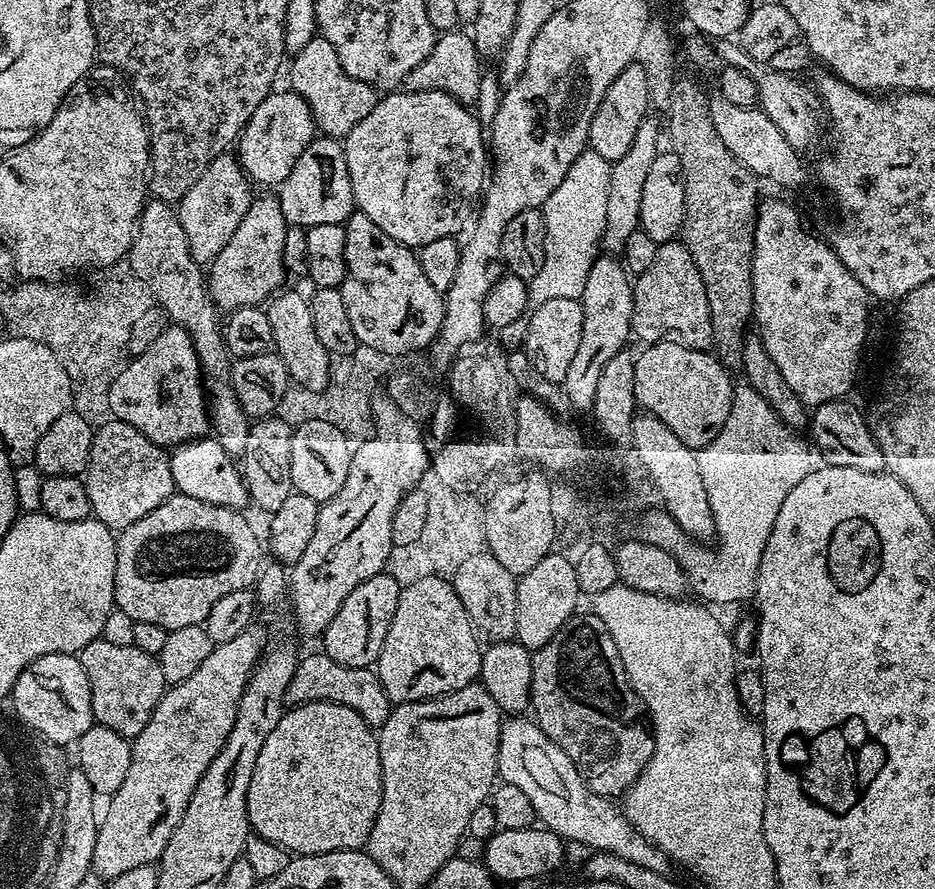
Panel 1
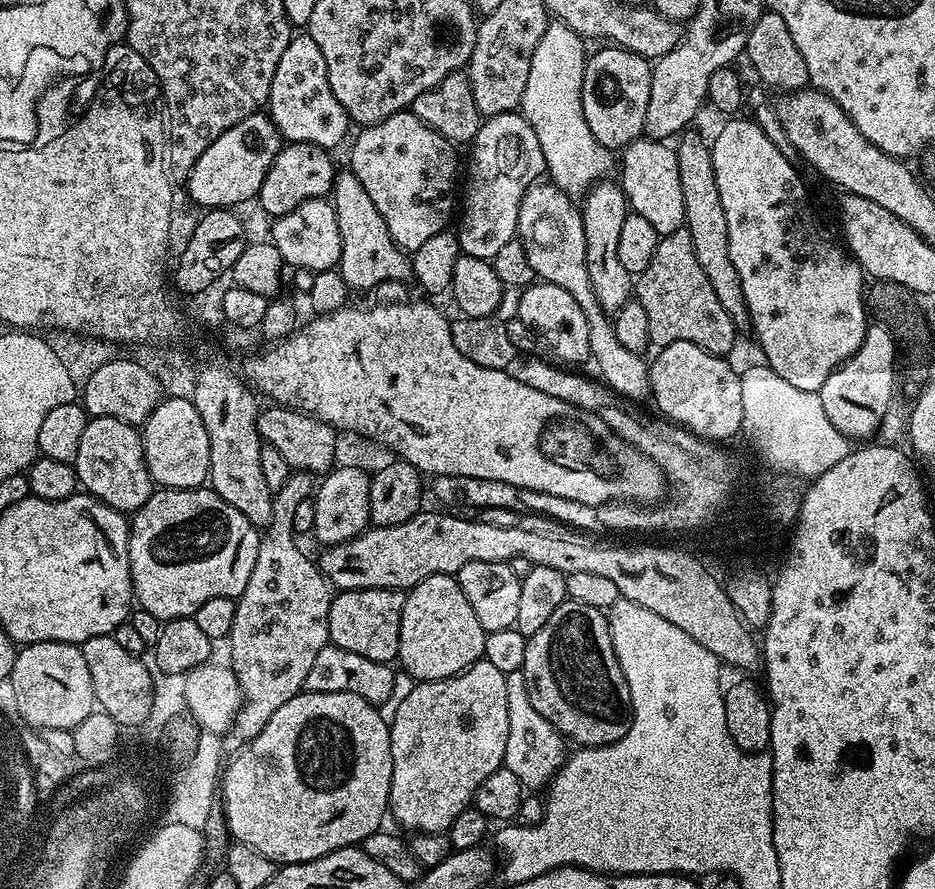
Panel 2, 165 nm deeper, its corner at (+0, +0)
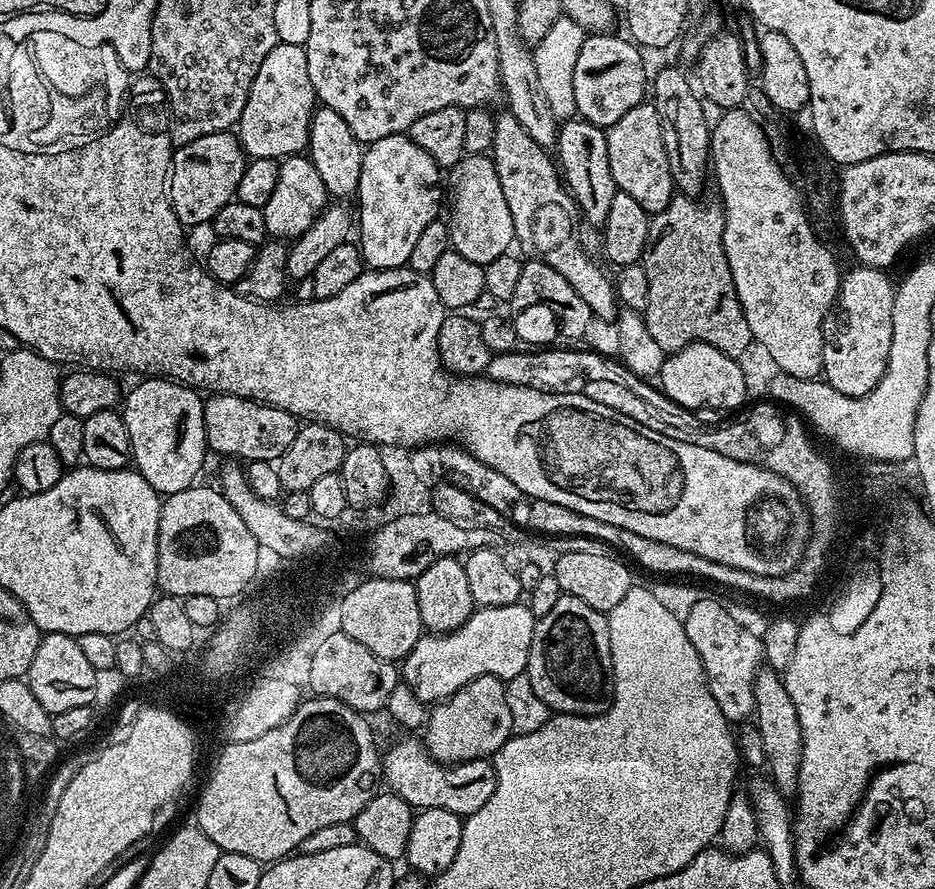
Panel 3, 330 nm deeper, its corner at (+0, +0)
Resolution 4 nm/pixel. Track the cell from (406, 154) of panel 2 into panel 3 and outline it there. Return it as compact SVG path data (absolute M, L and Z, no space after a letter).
M407 134L378 138L378 142L367 145L362 158L362 178L358 182L356 196L360 200L360 216L358 212L358 247L364 256L365 265L369 269L403 268L407 265L410 253L414 250L418 237L430 222L441 215L440 184L442 188L442 169L439 164L413 142Z

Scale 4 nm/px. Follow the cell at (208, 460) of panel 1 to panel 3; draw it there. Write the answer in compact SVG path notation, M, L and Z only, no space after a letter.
M144 378L141 381L129 392L127 389L122 400L122 415L132 447L131 463L161 497L178 494L178 490L197 483L196 475L204 464L204 455L210 452L204 429L204 400L195 387L174 380Z

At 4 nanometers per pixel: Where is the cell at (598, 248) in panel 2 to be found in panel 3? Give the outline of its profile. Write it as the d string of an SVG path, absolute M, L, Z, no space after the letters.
M579 118L565 120L559 125L554 152L558 157L562 179L583 219L585 216L590 223L602 226L610 214L610 202L614 202L614 194L618 190L614 174L610 174L607 131L596 124L591 124L589 120Z

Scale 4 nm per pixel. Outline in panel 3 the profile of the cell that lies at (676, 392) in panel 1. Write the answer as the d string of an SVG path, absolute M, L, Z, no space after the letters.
M688 344L682 350L671 353L665 359L658 375L658 382L660 382L658 384L664 395L686 409L732 408L731 410L736 410L745 403L743 400L748 396L748 380L744 377L743 370L740 369L740 363L739 359L722 354L718 350L714 350L714 346L709 344Z

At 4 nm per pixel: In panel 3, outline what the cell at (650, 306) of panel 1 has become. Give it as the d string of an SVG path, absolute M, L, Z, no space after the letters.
M673 195L666 210L649 219L648 247L644 249L642 263L646 278L650 278L650 294L642 317L651 337L666 354L682 350L688 344L709 344L722 354L740 358L748 347L753 347L754 341L734 290L734 278L724 249L724 205L716 198L704 199Z

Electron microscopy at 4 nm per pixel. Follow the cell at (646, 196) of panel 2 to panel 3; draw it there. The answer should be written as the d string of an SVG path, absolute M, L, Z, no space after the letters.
M645 102L634 106L627 114L622 114L618 122L614 122L606 130L608 134L608 149L610 150L610 174L614 174L614 182L619 191L630 194L642 210L649 214L655 214L666 210L674 195L674 185L670 174L670 162L666 158L666 146L662 146L662 122L658 118L658 110L655 104Z

